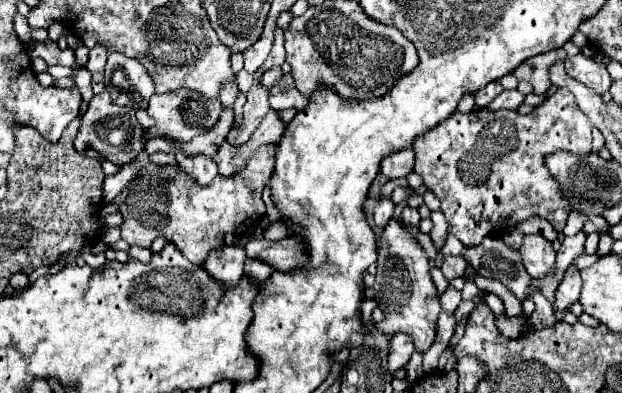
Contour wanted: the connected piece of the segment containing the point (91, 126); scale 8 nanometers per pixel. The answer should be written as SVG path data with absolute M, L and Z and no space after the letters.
M107 91L101 95L95 95L89 103L87 113L81 119L81 127L79 127L79 133L75 139L75 149L79 153L83 153L85 147L93 147L99 155L103 155L105 159L109 159L111 163L115 163L119 167L135 163L137 155L145 149L143 131L139 129L135 111L111 103L111 97L107 95Z

